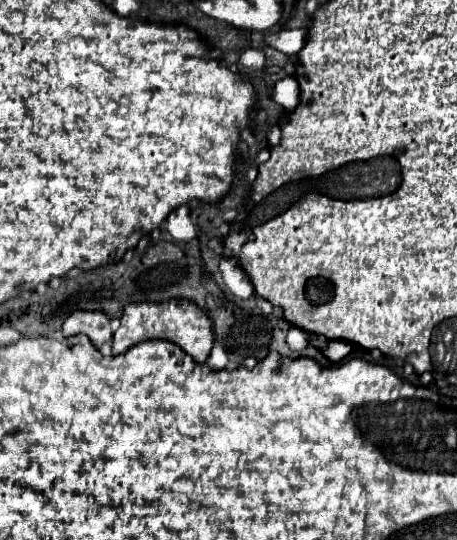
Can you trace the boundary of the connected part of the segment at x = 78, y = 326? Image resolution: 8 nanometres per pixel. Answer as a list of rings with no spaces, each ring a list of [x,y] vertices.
[[[74,311],[62,325],[64,337],[74,337],[74,335],[86,335],[94,347],[100,347],[102,343],[112,339],[112,327],[110,327],[110,317],[102,311]]]

